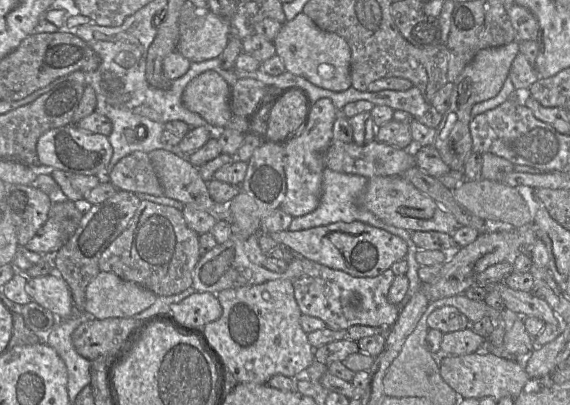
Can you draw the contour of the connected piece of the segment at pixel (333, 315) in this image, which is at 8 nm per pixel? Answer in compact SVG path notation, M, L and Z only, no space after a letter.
M306 258L301 260L302 273L292 281L292 284L295 300L302 314L321 319L325 322L326 327L333 330L345 330L354 325L391 328L396 322L399 313L398 307L391 304L387 299L389 289L395 278L391 269L372 278L354 277L346 272L331 269Z

